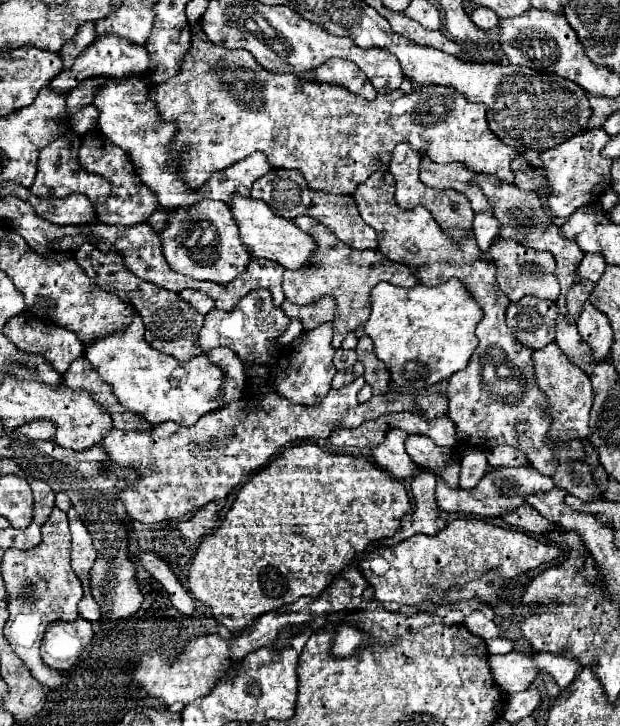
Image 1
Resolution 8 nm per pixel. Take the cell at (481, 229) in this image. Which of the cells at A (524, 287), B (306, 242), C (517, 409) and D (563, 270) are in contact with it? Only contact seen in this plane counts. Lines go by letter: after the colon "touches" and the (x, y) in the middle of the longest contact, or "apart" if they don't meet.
A: touches (489, 247)
B: apart
C: touches (476, 243)
D: touches (499, 222)

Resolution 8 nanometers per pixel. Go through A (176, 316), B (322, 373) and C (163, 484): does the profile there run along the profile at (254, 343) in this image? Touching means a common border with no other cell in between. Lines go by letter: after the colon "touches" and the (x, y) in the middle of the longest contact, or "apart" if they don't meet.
A: touches (198, 336)
B: touches (273, 380)
C: touches (260, 394)

